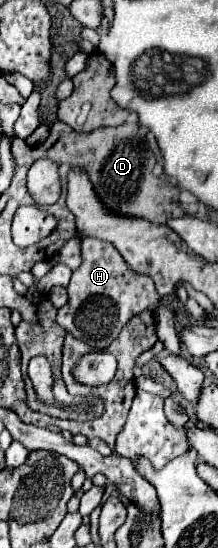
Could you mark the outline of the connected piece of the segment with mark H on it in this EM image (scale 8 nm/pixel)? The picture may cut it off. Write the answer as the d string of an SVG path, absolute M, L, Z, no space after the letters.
M99 239L81 241L81 265L73 271L67 287L69 301L57 311L57 325L79 341L87 341L91 347L107 347L125 323L137 313L157 305L157 291L149 275L139 275L125 265L125 259L117 249Z

